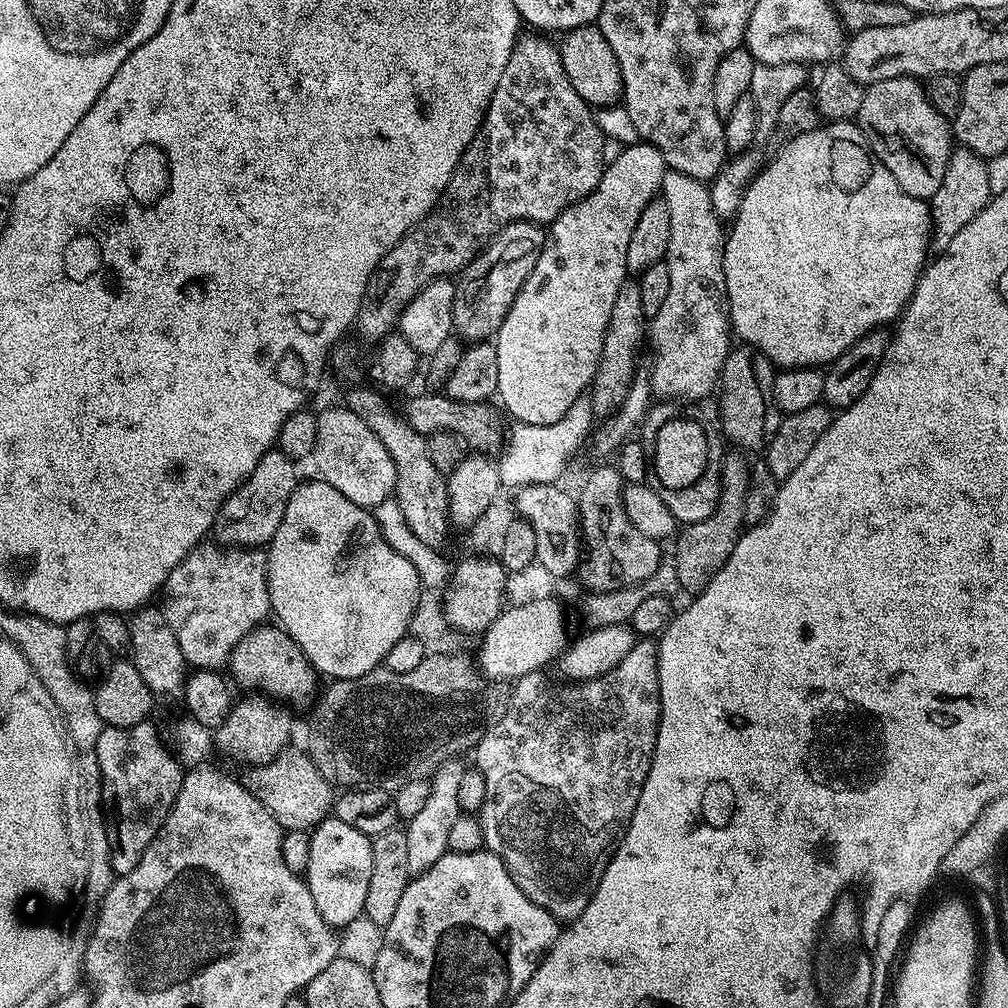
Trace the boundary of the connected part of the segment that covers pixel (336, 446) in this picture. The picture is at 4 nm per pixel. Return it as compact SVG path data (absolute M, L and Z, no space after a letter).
M347 406L328 408L317 415L318 442L314 453L319 479L326 481L338 494L346 494L350 502L358 506L375 510L384 500L396 491L396 471L394 458L386 454L386 446L366 426L366 422Z

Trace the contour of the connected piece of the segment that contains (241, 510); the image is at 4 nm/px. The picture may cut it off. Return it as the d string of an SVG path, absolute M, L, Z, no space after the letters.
M270 450L254 466L250 478L226 498L216 517L215 531L220 531L219 539L228 546L267 546L272 543L274 534L286 514L286 504L294 494L298 483L296 477L297 461L279 450Z

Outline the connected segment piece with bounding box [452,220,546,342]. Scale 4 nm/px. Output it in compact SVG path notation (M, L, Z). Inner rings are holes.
M514 220L506 225L485 248L481 248L472 261L459 273L455 281L453 329L465 341L484 342L495 337L506 314L511 310L514 298L522 290L530 270L540 257L546 232L530 220Z

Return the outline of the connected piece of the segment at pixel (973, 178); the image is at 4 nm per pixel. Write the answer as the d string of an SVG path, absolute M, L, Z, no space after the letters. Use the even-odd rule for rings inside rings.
M957 147L953 151L950 162L946 166L946 174L942 178L942 186L932 195L930 211L932 213L932 239L930 248L933 253L939 254L946 246L950 246L950 238L959 234L969 222L974 222L978 214L992 199L990 188L989 161L978 156L968 148Z

